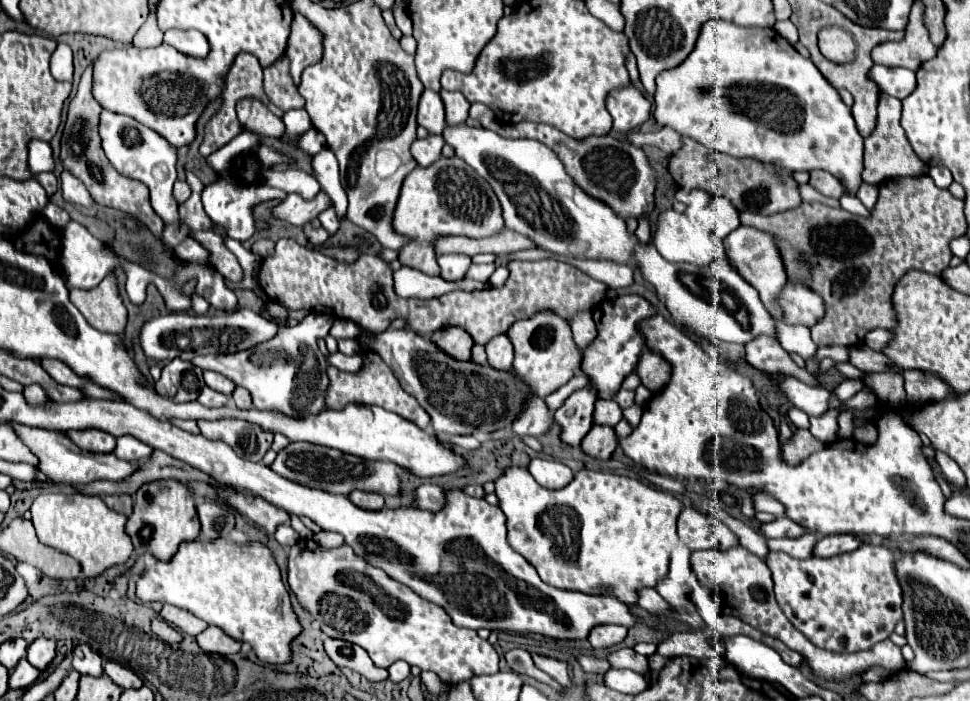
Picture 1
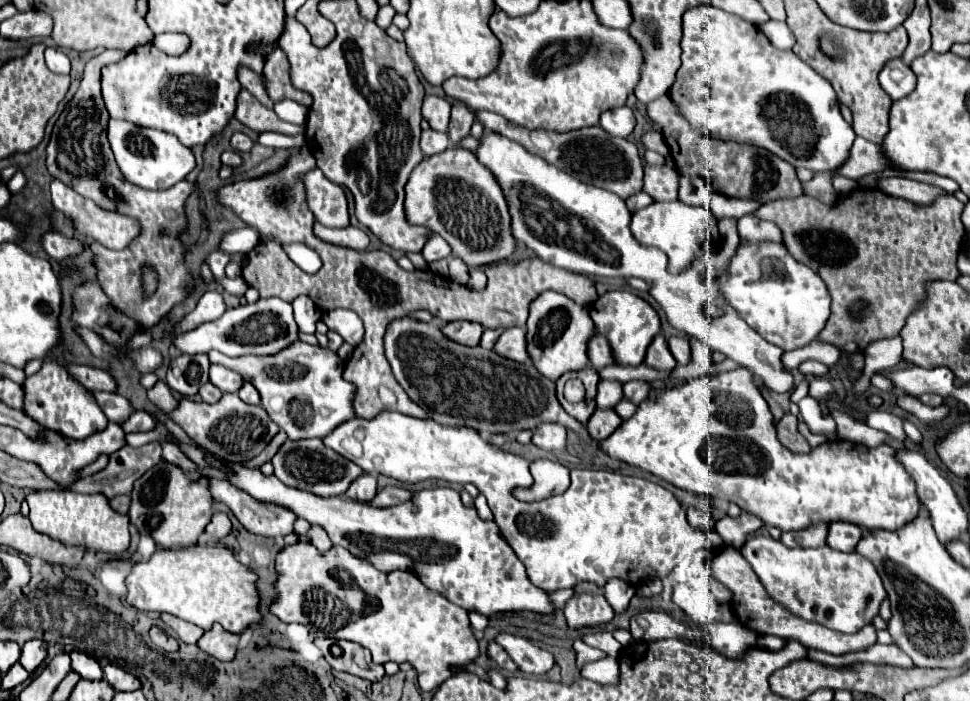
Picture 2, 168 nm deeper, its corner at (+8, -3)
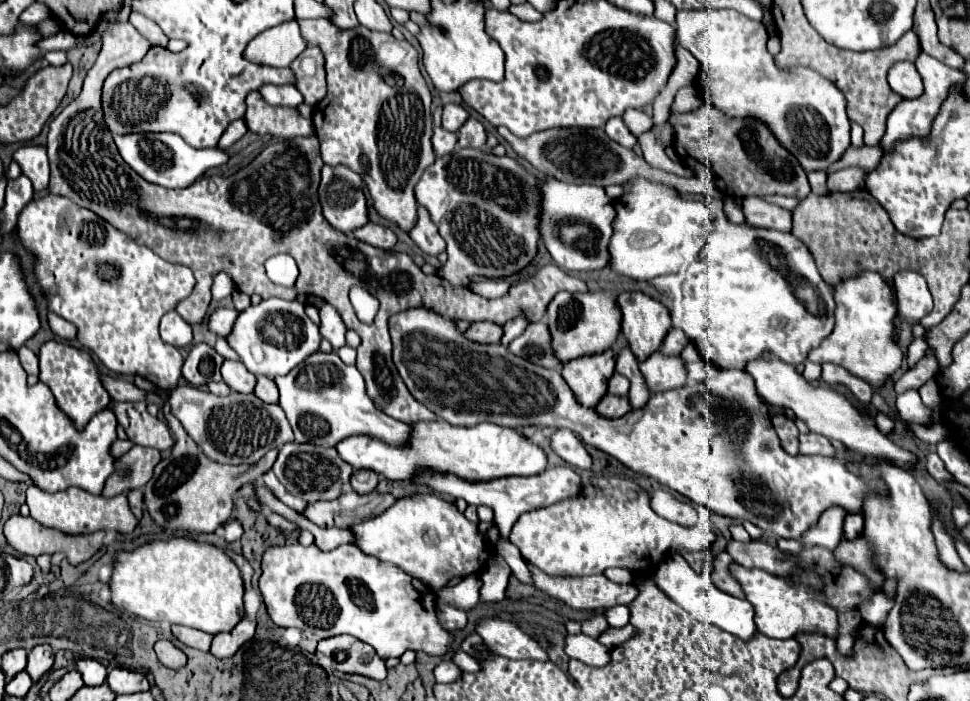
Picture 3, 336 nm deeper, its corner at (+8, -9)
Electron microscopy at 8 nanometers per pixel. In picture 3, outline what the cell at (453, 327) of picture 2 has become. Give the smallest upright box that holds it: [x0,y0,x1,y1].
[465,322,501,344]

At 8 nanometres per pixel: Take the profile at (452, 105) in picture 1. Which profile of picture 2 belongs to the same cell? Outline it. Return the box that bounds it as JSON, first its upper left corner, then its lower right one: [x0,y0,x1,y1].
[449,104,475,144]

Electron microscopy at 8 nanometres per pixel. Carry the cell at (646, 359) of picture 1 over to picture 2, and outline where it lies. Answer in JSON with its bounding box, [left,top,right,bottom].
[645,334,677,370]

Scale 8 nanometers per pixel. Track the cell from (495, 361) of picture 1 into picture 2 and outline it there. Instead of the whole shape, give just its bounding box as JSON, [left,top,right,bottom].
[495,328,529,362]

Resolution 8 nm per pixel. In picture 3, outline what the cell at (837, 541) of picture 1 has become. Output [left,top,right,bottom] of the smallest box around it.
[843,514,863,540]

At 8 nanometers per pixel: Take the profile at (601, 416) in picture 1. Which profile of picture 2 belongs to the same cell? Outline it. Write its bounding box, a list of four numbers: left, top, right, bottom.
[597,380,623,408]

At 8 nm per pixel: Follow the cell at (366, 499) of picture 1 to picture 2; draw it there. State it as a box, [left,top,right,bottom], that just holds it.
[347,474,377,502]

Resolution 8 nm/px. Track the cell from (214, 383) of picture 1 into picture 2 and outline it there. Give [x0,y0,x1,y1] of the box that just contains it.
[209,364,243,392]

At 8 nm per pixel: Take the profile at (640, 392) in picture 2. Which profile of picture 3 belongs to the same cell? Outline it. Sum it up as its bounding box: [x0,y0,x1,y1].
[639,352,687,394]

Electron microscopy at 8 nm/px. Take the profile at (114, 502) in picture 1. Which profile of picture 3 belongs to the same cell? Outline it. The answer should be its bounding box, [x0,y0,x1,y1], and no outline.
[127,490,143,518]

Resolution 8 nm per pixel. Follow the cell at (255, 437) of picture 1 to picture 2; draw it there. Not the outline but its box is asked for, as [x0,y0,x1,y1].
[171,394,279,464]

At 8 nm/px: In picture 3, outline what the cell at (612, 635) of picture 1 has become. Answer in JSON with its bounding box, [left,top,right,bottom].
[529,566,637,610]

